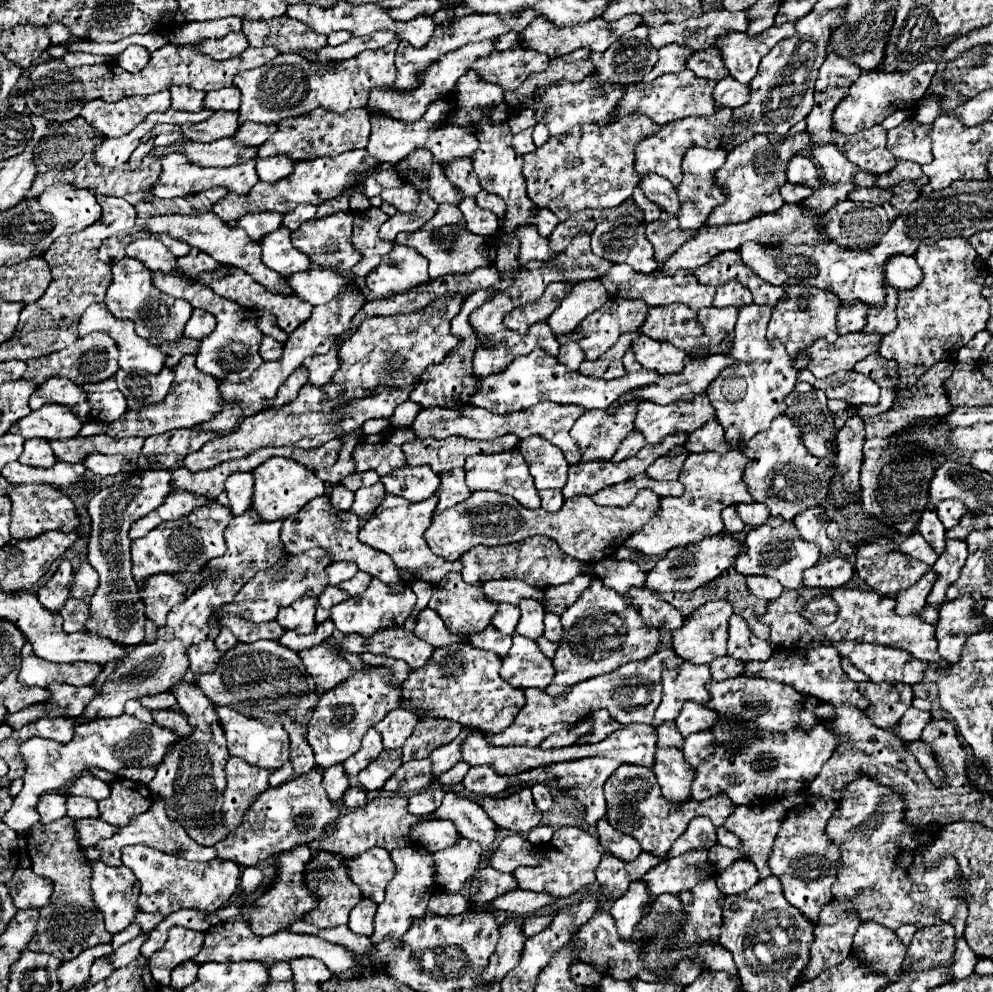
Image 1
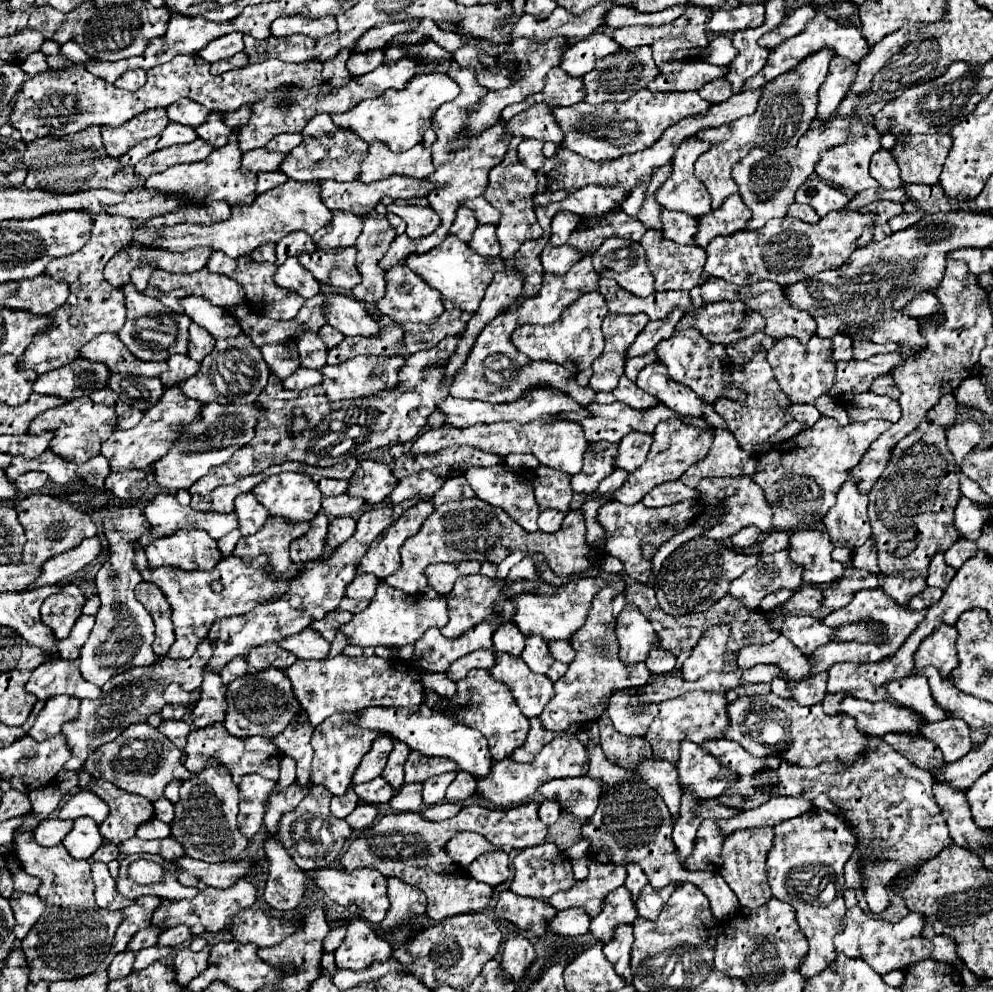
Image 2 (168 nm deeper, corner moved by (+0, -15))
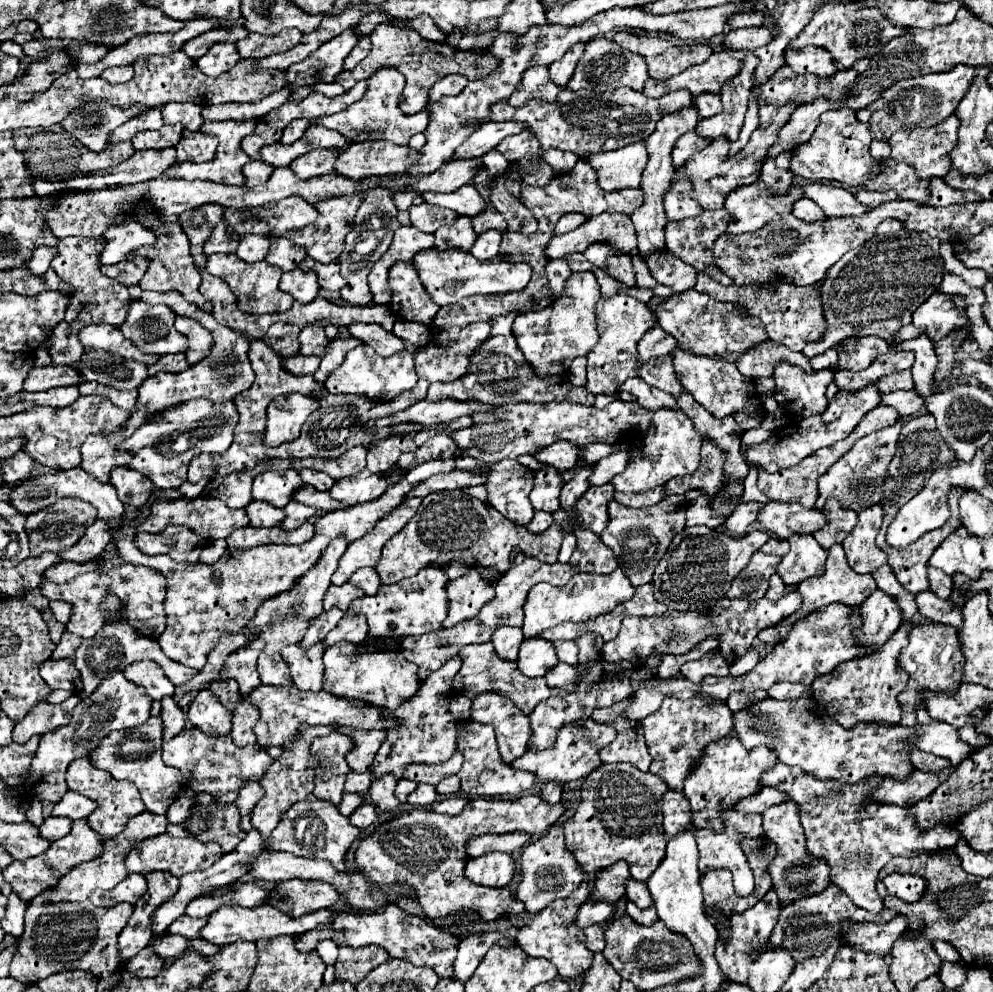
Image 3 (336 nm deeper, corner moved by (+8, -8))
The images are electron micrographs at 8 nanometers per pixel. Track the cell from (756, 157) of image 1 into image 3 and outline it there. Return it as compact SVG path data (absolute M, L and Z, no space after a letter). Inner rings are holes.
M783 152L777 158L771 158L765 162L765 166L759 172L759 178L767 184L769 192L779 194L779 192L787 192L787 188L793 182L793 174L789 172L789 160L791 160L791 152Z

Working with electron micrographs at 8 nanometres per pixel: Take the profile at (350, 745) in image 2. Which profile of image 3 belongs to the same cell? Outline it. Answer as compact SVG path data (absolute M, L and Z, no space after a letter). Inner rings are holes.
M333 730L327 738L321 738L317 740L317 744L313 744L313 756L317 756L319 762L315 772L313 794L319 800L327 800L335 806L341 802L345 776L349 772L345 756L351 746L353 742L337 730Z

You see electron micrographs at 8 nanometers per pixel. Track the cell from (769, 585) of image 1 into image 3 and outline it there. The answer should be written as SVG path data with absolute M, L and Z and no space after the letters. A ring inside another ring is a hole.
M773 574L773 576L771 576L771 582L769 582L769 592L767 592L765 598L769 598L769 600L779 600L779 598L785 594L785 590L787 590L785 582L783 582L777 574Z

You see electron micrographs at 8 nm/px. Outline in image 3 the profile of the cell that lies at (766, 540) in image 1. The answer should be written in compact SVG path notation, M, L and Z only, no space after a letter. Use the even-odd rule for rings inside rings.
M755 552L749 566L737 574L733 586L729 590L729 598L745 598L745 600L761 600L769 588L769 576L777 572L779 556L765 556L763 552Z

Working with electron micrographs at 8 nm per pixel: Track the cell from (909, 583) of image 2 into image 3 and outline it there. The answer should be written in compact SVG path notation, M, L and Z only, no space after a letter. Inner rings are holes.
M875 590L861 604L861 628L853 632L855 644L863 648L879 650L893 632L901 626L901 610L891 596Z

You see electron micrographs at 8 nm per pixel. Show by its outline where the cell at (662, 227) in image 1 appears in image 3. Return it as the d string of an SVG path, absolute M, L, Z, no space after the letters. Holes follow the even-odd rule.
M667 250L655 252L653 256L645 258L645 262L653 278L663 286L669 286L673 292L683 292L695 286L697 272L689 268L689 264L685 264L683 260L677 260L677 256L673 256Z

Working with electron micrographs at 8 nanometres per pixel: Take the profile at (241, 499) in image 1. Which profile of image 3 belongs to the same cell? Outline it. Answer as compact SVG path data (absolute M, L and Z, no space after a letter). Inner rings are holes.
M253 500L247 508L245 508L249 520L251 520L251 526L255 528L275 528L279 526L283 520L285 520L285 512L283 508L275 508L273 504L261 504L257 500Z

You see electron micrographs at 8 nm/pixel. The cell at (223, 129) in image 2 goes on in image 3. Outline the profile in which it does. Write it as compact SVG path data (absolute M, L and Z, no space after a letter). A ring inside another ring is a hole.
M183 130L177 144L177 164L181 162L209 162L217 152L217 138L205 136L203 132Z

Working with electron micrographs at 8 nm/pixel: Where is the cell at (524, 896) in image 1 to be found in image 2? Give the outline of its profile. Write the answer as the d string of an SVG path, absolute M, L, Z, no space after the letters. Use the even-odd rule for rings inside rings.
M569 907L563 911L557 911L553 919L549 919L547 929L555 931L559 935L583 935L589 931L591 917L585 915L579 907Z

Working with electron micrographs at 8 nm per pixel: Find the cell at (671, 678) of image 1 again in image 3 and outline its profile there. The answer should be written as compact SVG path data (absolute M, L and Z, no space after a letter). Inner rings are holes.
M667 696L661 708L643 720L645 740L653 758L651 772L665 778L671 790L683 790L691 768L699 762L707 744L725 738L733 730L733 714L727 704L705 704L701 698L677 700Z

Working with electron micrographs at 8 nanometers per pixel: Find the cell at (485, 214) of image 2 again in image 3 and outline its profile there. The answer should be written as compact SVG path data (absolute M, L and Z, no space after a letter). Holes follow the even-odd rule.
M465 186L459 188L457 192L451 194L439 194L439 192L423 192L423 202L427 204L437 204L441 208L449 208L455 210L461 216L477 216L477 212L481 212L481 208L485 208L485 202L481 200L479 192L473 186Z

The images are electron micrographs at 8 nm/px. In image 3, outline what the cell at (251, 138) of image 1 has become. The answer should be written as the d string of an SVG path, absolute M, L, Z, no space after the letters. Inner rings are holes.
M293 120L285 132L283 132L283 138L281 138L281 144L293 144L295 140L299 140L303 136L303 132L311 126L309 120Z

